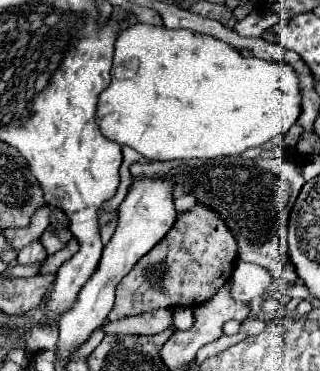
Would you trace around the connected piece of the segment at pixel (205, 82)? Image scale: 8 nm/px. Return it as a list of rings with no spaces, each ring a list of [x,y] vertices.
[[[143,23],[131,25],[119,33],[111,85],[97,101],[97,125],[103,137],[135,149],[149,161],[239,155],[249,147],[259,147],[277,135],[285,135],[299,113],[299,77],[287,63],[269,63],[257,57],[245,59],[235,47],[211,35]]]

